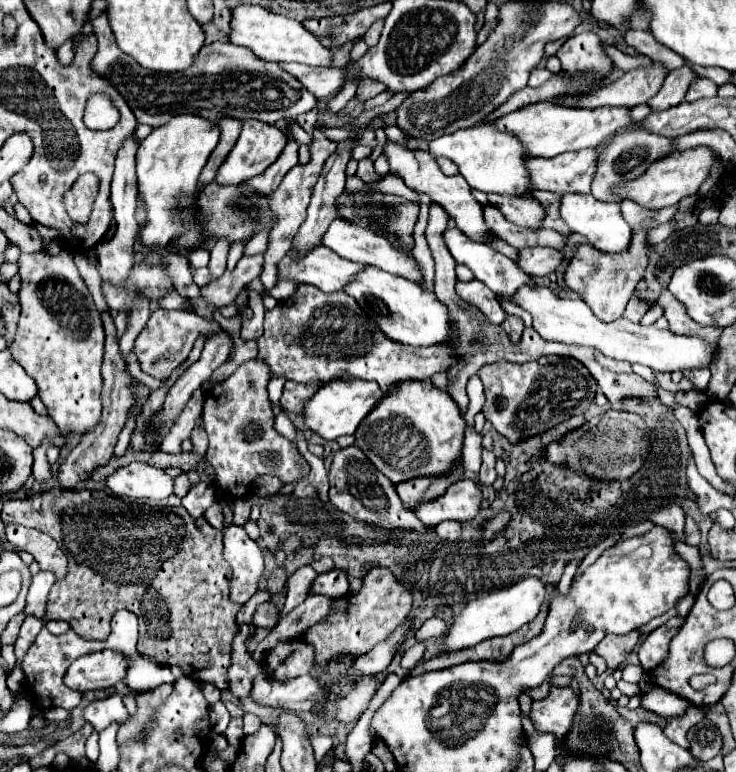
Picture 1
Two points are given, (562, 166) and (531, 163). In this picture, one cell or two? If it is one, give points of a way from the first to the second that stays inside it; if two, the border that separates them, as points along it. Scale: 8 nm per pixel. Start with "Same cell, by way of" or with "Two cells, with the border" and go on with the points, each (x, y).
Same cell, by way of (548, 169)

